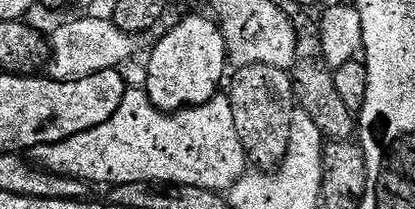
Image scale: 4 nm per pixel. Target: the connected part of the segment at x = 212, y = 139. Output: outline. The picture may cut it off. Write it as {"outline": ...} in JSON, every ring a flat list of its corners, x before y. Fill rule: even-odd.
{"outline":[[129,89,118,105,118,113,86,133,74,133,66,141,50,145,38,145,30,152,30,162,41,171,49,171,62,177,74,177,78,181,95,183,154,183,163,185,198,185,198,189,210,189,227,193,246,174,250,160,244,153,242,141,238,141,238,129,234,129,234,109,227,94,218,93,210,101,197,107,184,107,181,111,159,111,150,101,147,90]]}

